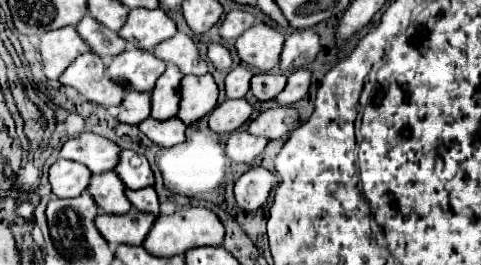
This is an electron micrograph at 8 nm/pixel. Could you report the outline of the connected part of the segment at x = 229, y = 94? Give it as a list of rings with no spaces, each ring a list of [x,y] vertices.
[[[238,66],[228,72],[226,76],[226,98],[244,98],[246,92],[250,90],[250,78],[252,72],[244,66]]]

